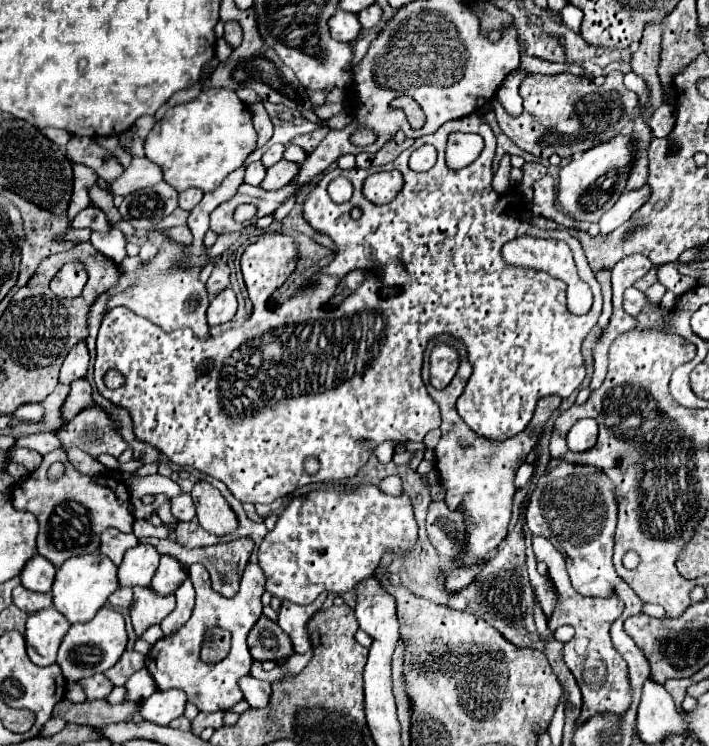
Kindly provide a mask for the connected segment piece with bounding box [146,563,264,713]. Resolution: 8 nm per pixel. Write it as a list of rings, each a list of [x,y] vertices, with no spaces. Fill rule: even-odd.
[[[202,563],[190,565],[188,571],[190,571],[190,579],[196,589],[194,613],[188,619],[188,623],[182,629],[178,629],[178,633],[170,635],[170,637],[162,637],[160,641],[156,641],[152,645],[150,653],[146,655],[146,669],[150,671],[158,689],[166,691],[166,689],[178,687],[178,689],[186,691],[188,701],[192,705],[196,705],[200,711],[204,711],[204,713],[228,711],[244,699],[242,689],[238,689],[238,681],[240,681],[240,677],[250,675],[250,669],[254,663],[254,659],[250,657],[250,649],[246,645],[246,635],[254,627],[258,617],[262,615],[260,597],[264,593],[264,573],[258,563],[248,563],[244,569],[244,575],[242,575],[240,591],[236,593],[236,597],[226,599],[212,589],[210,575]],[[214,627],[230,631],[232,641],[230,641],[230,653],[220,663],[208,665],[208,663],[202,663],[200,649],[206,643],[206,633]]]

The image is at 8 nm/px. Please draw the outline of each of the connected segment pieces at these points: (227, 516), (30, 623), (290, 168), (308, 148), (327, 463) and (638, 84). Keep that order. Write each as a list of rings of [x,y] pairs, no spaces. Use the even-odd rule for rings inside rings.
[[[200,481],[190,491],[196,509],[198,523],[212,535],[230,535],[238,529],[238,517],[226,503],[222,493],[206,481]]]
[[[54,607],[36,611],[26,621],[26,645],[28,657],[36,665],[52,665],[56,661],[58,645],[70,629],[70,621]]]
[[[286,159],[278,161],[276,165],[272,165],[272,167],[268,169],[268,175],[266,175],[266,179],[262,181],[260,187],[264,187],[266,191],[284,187],[284,185],[290,183],[292,177],[298,173],[298,167],[300,167],[300,165],[294,163],[294,161],[286,161]]]
[[[318,127],[316,131],[312,131],[312,133],[308,133],[308,135],[294,137],[294,139],[292,139],[292,143],[296,143],[296,145],[304,147],[304,151],[306,151],[306,153],[312,153],[312,151],[320,145],[320,141],[326,137],[326,133],[328,133],[328,131],[330,131],[328,127]]]
[[[472,113],[464,119],[448,121],[436,133],[415,139],[410,149],[380,169],[354,167],[350,171],[342,171],[336,167],[334,171],[328,171],[304,203],[306,221],[320,233],[332,237],[338,247],[334,261],[314,279],[314,289],[302,291],[282,305],[274,305],[270,301],[272,293],[282,287],[286,277],[294,271],[298,255],[292,237],[280,233],[264,235],[246,247],[240,259],[248,297],[254,303],[254,311],[244,325],[204,341],[190,329],[164,333],[158,325],[138,317],[130,309],[114,307],[104,315],[96,341],[94,379],[98,391],[112,403],[128,407],[138,439],[152,443],[172,463],[190,465],[200,473],[224,481],[232,495],[242,503],[274,503],[278,497],[286,497],[296,491],[296,487],[310,483],[336,483],[356,475],[370,457],[370,453],[356,443],[360,437],[372,439],[374,443],[382,443],[386,439],[398,443],[422,443],[430,429],[440,427],[438,403],[430,397],[422,381],[424,351],[434,337],[444,333],[460,339],[464,347],[468,347],[472,364],[472,375],[456,401],[460,417],[470,429],[490,439],[506,439],[520,433],[530,423],[540,397],[560,395],[566,399],[584,381],[586,367],[580,349],[600,317],[602,293],[576,237],[568,231],[546,231],[528,223],[530,215],[542,216],[567,228],[582,230],[580,223],[555,207],[554,179],[546,175],[534,183],[534,201],[524,201],[514,191],[498,195],[492,189],[494,149],[496,137],[492,129],[480,119],[480,113]],[[456,132],[477,133],[484,137],[486,143],[478,161],[458,171],[448,169],[445,161],[448,135]],[[427,143],[436,147],[438,161],[430,171],[416,173],[408,167],[408,157],[420,145]],[[390,169],[398,169],[404,175],[404,189],[386,205],[370,203],[362,193],[366,177]],[[340,175],[350,179],[354,185],[354,197],[342,205],[334,203],[330,195],[326,195],[328,183]],[[356,205],[362,207],[364,215],[355,222],[350,217],[350,209]],[[522,235],[562,237],[566,241],[574,253],[578,277],[590,285],[594,295],[592,309],[586,315],[574,315],[568,309],[568,285],[564,281],[542,271],[510,267],[502,261],[502,245]],[[354,269],[380,273],[370,275],[366,283],[362,283],[334,309],[328,301],[334,297],[338,283]],[[382,287],[396,287],[398,291],[386,297],[380,293]],[[110,369],[118,369],[122,373],[122,387],[108,389],[104,385],[104,375]],[[310,455],[320,459],[320,471],[316,475],[308,475],[302,467],[304,459]]]
[[[626,73],[626,75],[624,75],[624,85],[626,85],[630,91],[638,93],[640,105],[646,105],[646,101],[648,101],[648,89],[646,89],[646,83],[644,83],[642,77],[638,77],[636,73]]]

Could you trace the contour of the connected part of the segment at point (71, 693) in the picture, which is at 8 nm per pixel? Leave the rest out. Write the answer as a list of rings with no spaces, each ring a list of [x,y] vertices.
[[[71,683],[67,685],[65,698],[74,701],[74,703],[82,703],[82,701],[86,701],[86,695],[84,695],[84,691],[80,689],[79,683]]]

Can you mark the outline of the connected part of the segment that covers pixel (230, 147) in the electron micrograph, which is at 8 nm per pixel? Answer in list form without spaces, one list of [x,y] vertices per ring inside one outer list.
[[[208,89],[194,101],[166,111],[146,137],[146,157],[160,165],[166,183],[176,191],[198,187],[214,191],[226,175],[236,171],[256,147],[256,131],[252,127],[250,109],[228,89]]]

